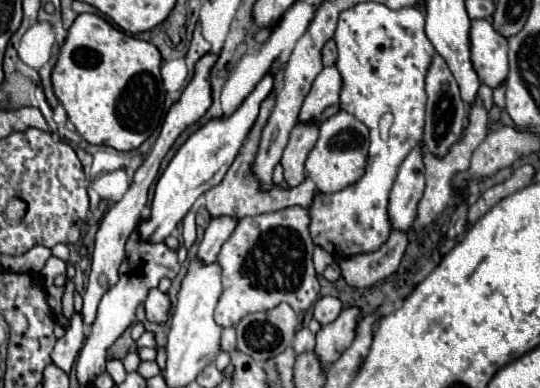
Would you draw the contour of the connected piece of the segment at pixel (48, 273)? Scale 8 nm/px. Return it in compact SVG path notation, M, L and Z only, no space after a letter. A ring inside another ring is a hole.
M52 256L52 258L46 262L46 266L42 268L44 286L52 286L54 278L56 278L58 274L66 274L66 262L60 260L60 258L56 258L56 256Z

